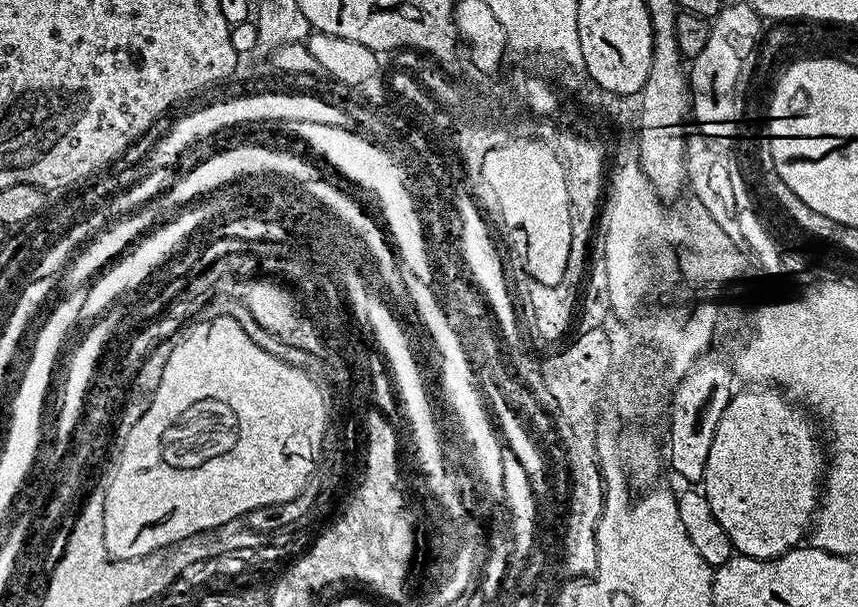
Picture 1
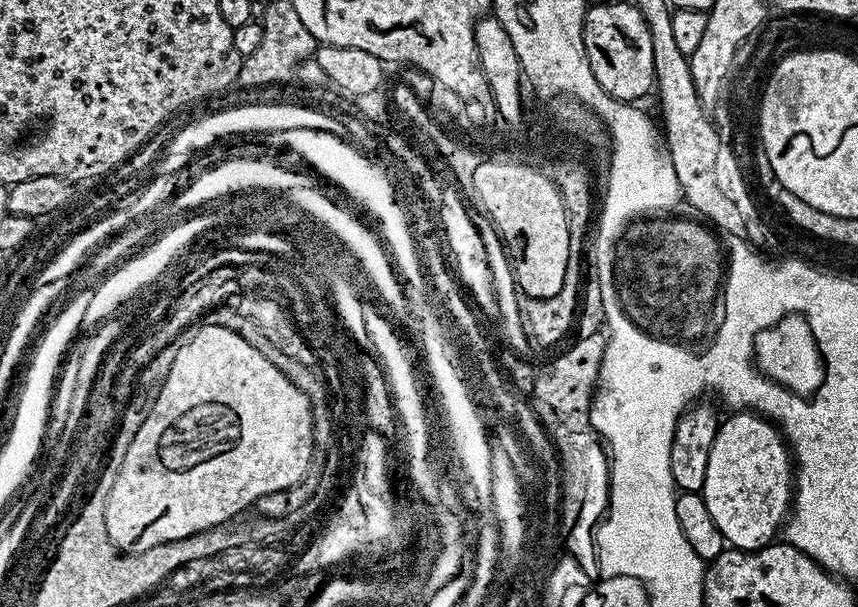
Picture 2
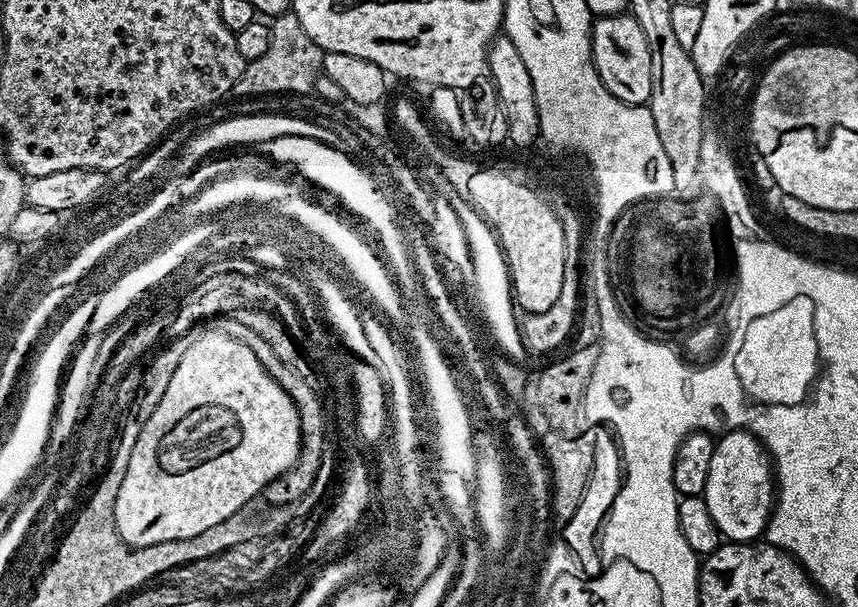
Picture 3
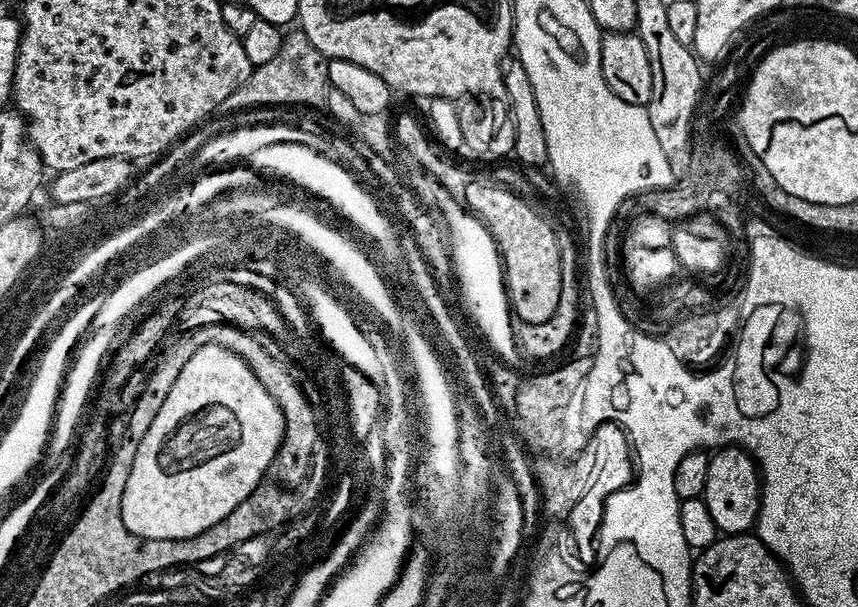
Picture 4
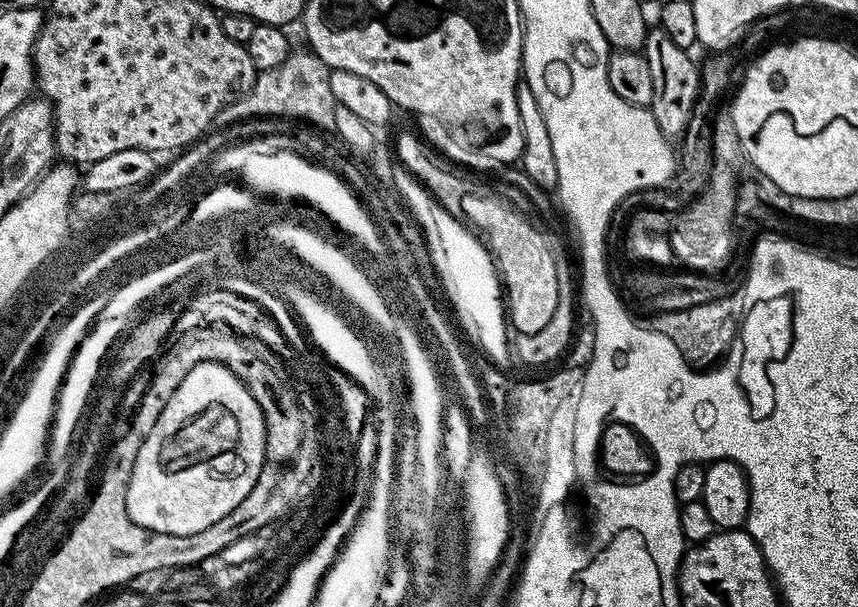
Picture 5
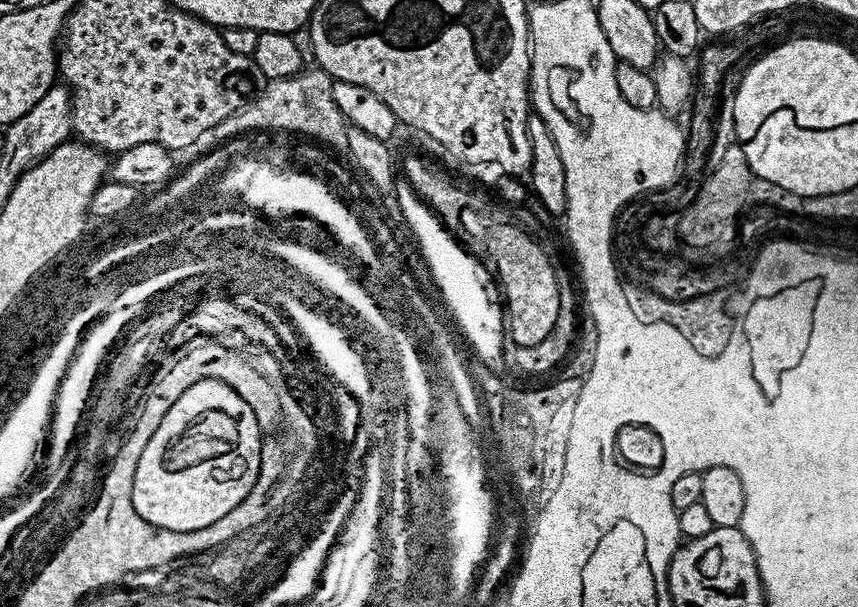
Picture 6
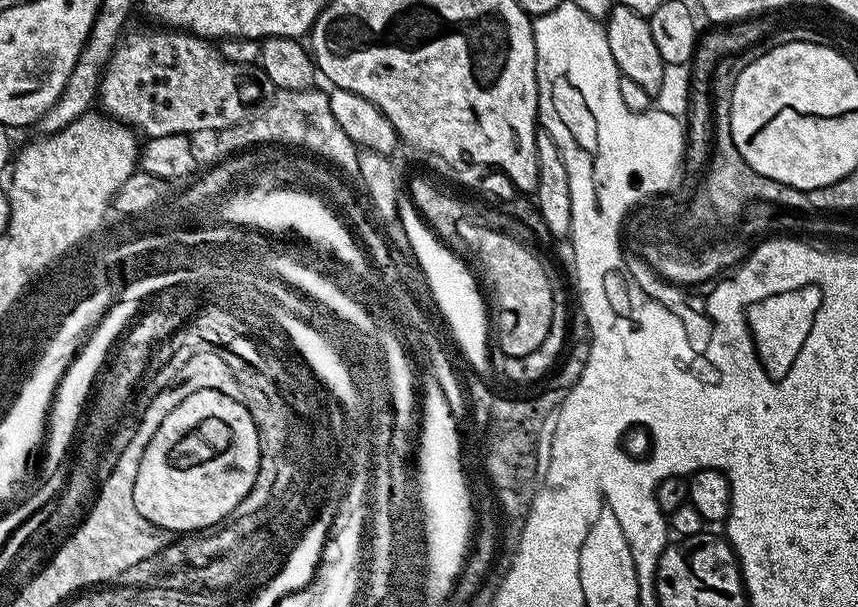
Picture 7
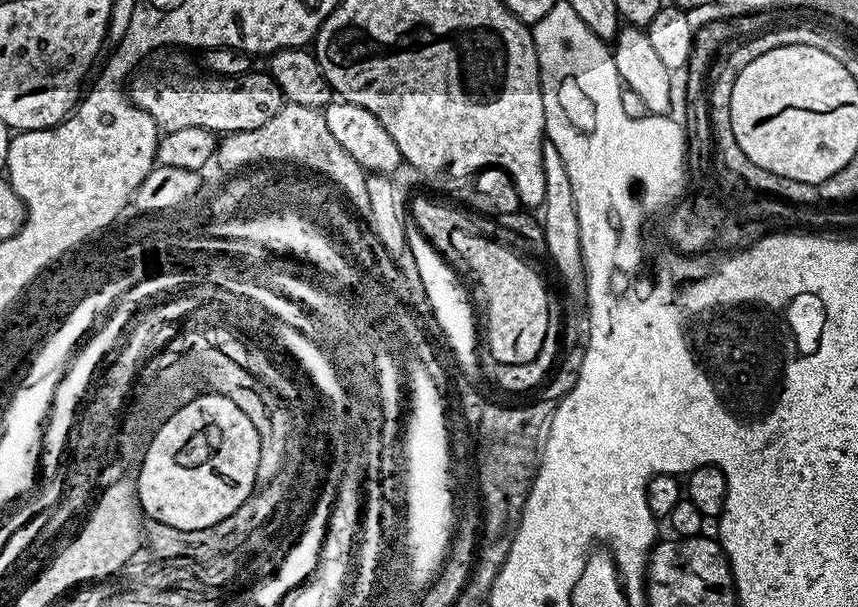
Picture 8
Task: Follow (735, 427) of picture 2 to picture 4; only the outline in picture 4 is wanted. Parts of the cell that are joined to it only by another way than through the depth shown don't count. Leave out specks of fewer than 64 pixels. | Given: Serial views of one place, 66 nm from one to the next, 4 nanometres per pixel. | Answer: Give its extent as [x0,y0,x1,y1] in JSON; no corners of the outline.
[702,446,760,534]

